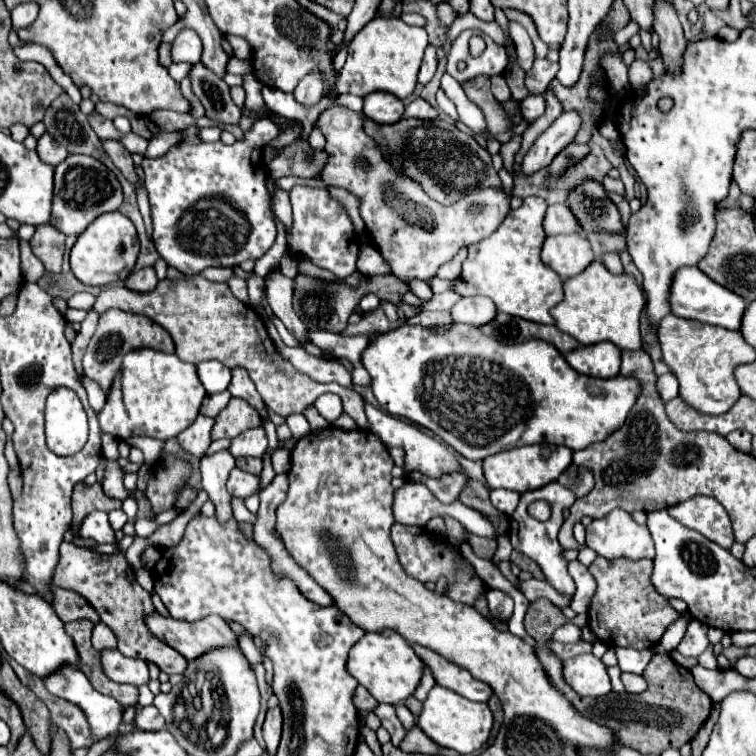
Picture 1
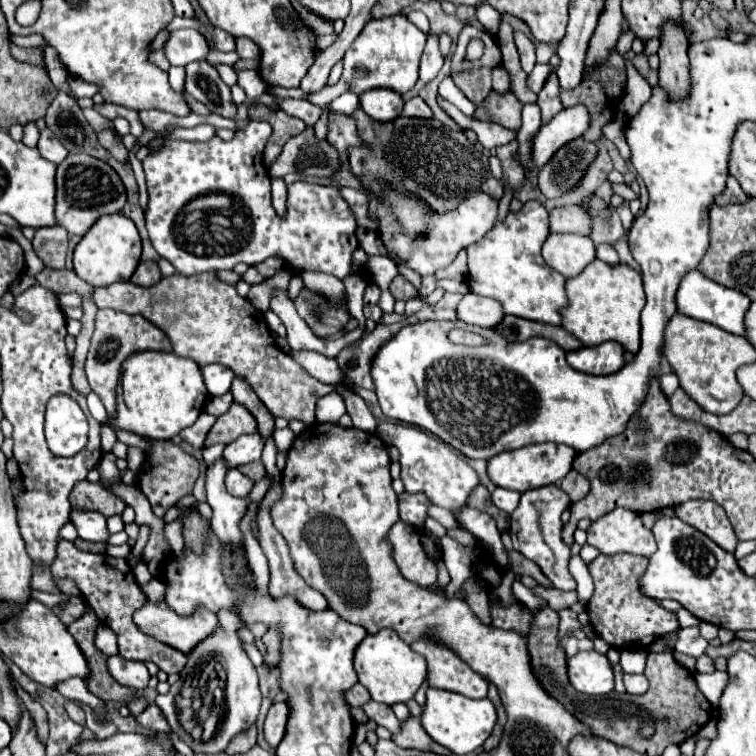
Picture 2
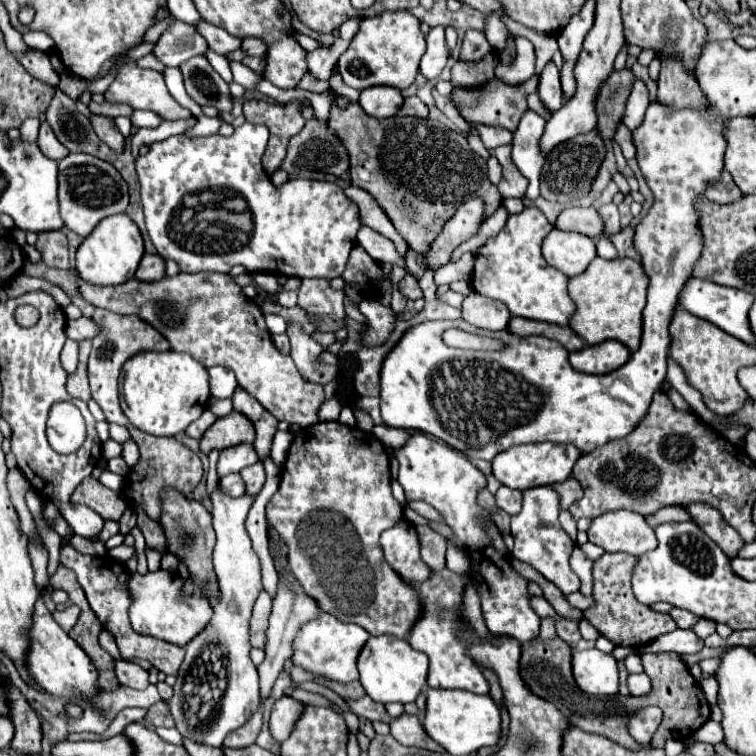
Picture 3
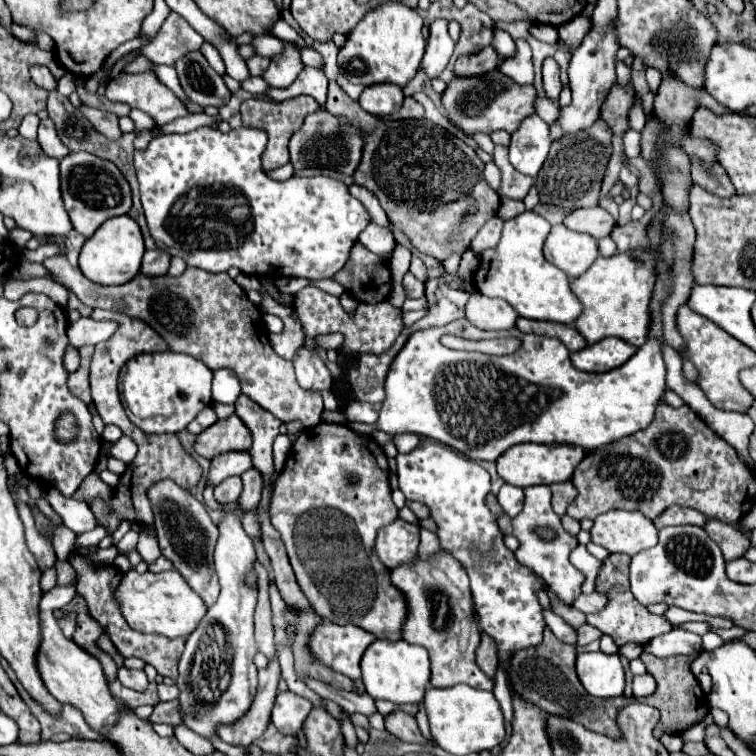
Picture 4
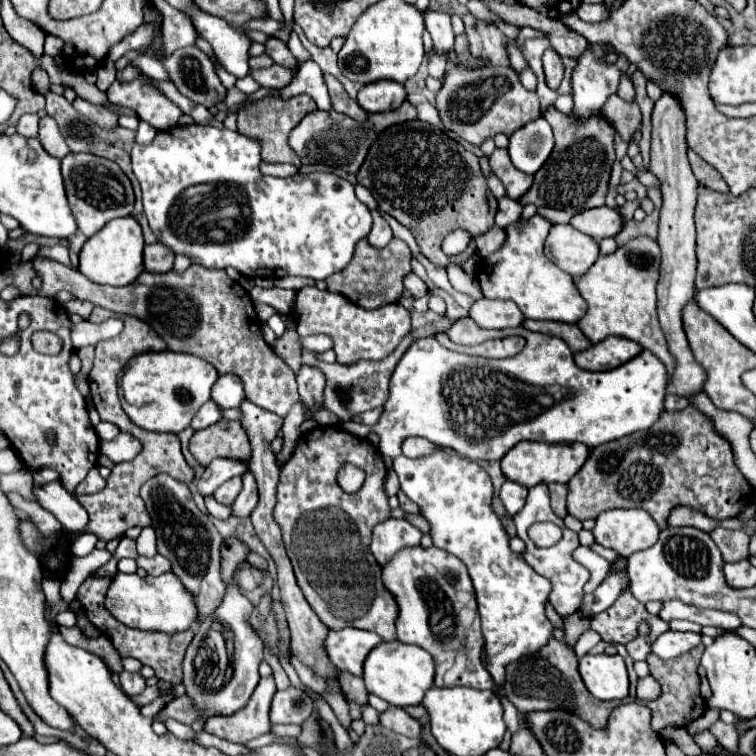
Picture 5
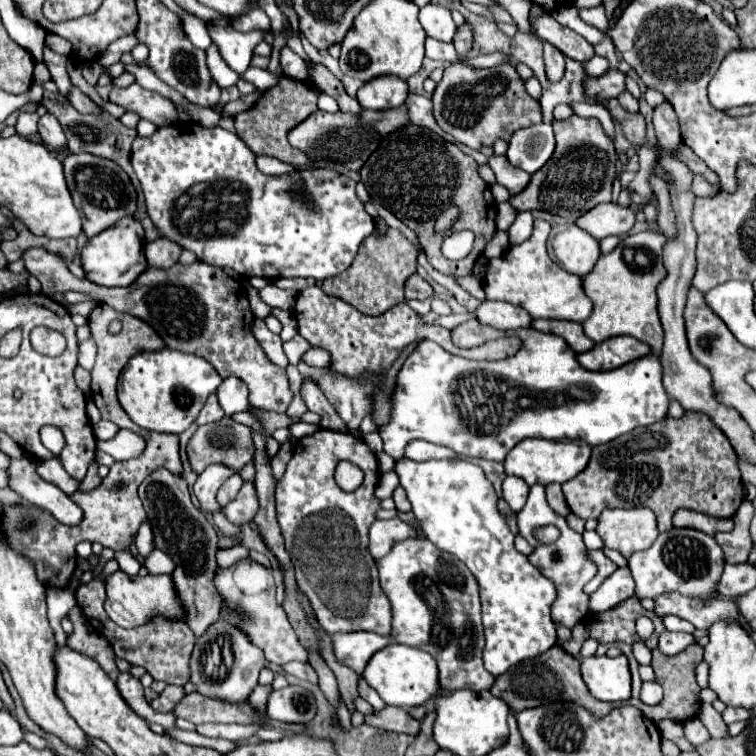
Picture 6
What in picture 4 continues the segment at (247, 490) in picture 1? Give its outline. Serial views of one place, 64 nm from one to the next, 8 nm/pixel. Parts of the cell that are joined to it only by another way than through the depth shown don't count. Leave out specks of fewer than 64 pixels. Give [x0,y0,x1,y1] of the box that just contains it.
[214,476,242,502]

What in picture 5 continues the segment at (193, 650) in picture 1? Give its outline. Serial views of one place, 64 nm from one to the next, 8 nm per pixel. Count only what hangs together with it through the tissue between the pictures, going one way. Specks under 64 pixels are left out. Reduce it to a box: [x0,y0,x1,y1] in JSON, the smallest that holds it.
[106,572,198,634]

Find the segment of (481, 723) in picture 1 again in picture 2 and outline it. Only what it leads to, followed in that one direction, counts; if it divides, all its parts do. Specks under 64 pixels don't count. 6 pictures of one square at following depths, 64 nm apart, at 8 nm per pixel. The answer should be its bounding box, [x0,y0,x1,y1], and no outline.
[420,688,496,754]

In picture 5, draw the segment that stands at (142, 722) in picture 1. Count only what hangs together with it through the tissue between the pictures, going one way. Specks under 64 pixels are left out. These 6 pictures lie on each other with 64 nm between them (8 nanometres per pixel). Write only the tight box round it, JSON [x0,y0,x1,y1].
[156,698,196,724]

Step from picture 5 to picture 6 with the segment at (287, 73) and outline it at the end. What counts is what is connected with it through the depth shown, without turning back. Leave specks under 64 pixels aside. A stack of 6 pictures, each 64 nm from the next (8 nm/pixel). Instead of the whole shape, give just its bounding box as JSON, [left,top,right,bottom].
[242,68,284,92]

